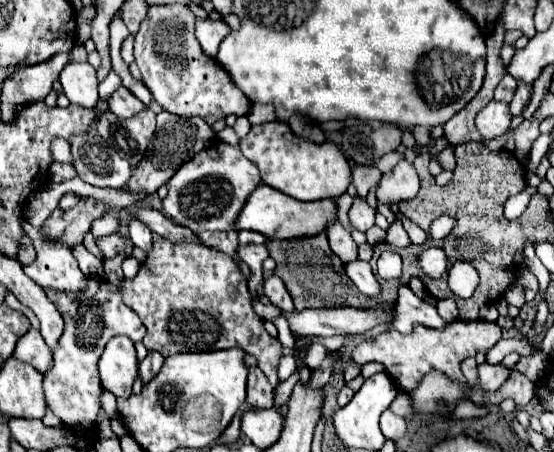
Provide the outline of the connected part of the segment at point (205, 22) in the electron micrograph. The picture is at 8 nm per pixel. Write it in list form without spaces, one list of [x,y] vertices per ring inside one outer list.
[[[196,18],[196,38],[203,52],[209,57],[216,57],[220,42],[228,36],[230,26],[214,18]]]

